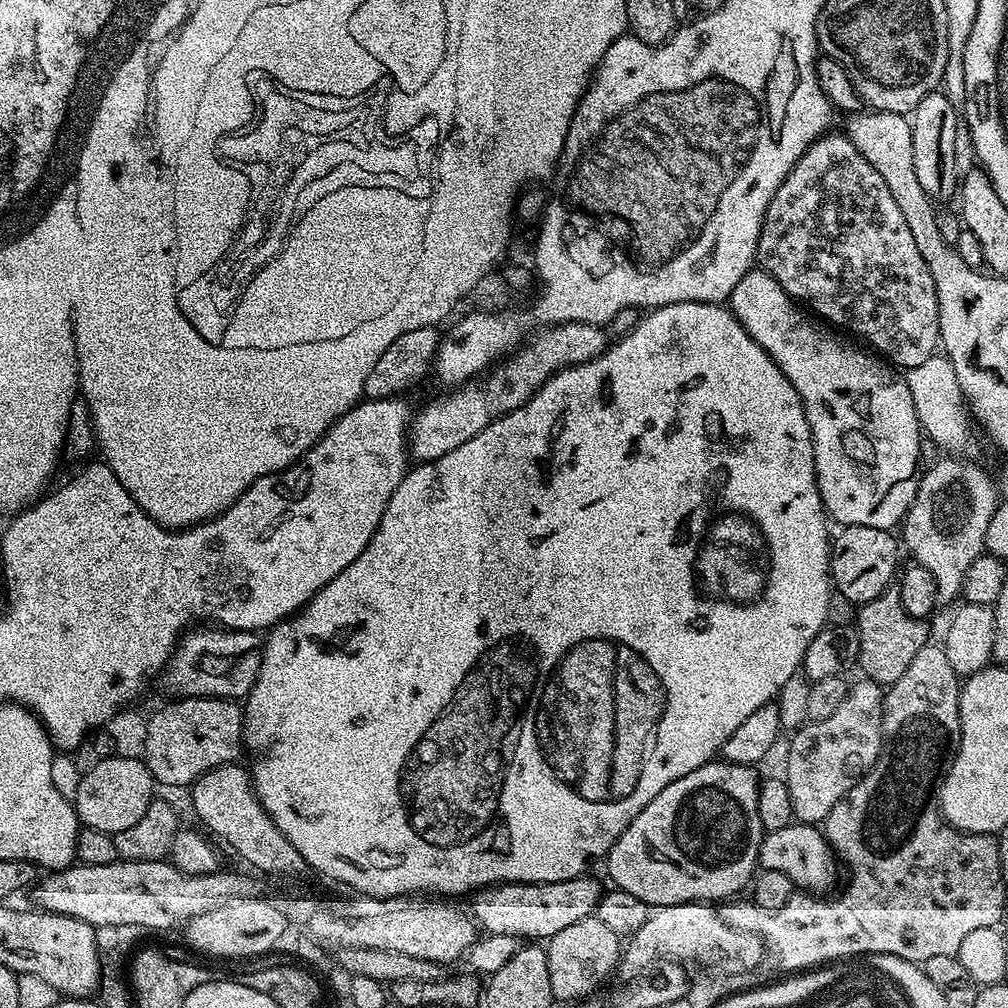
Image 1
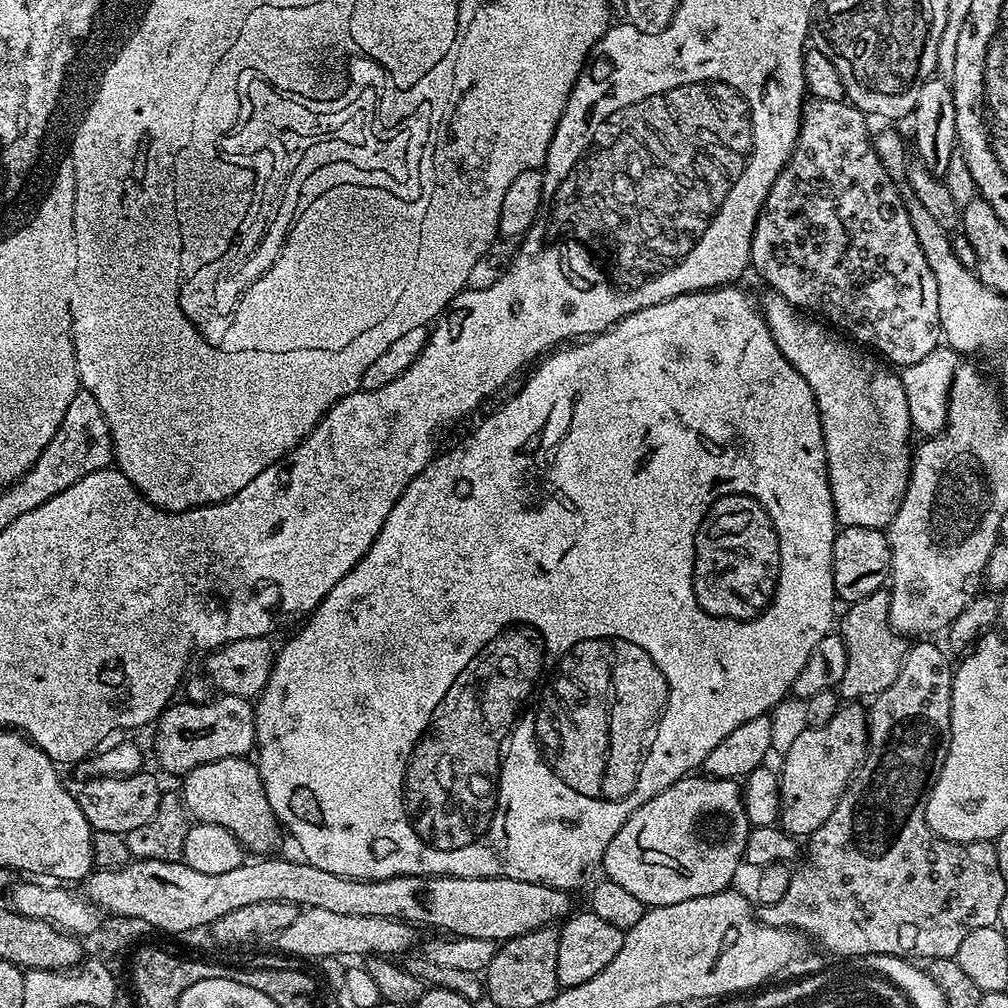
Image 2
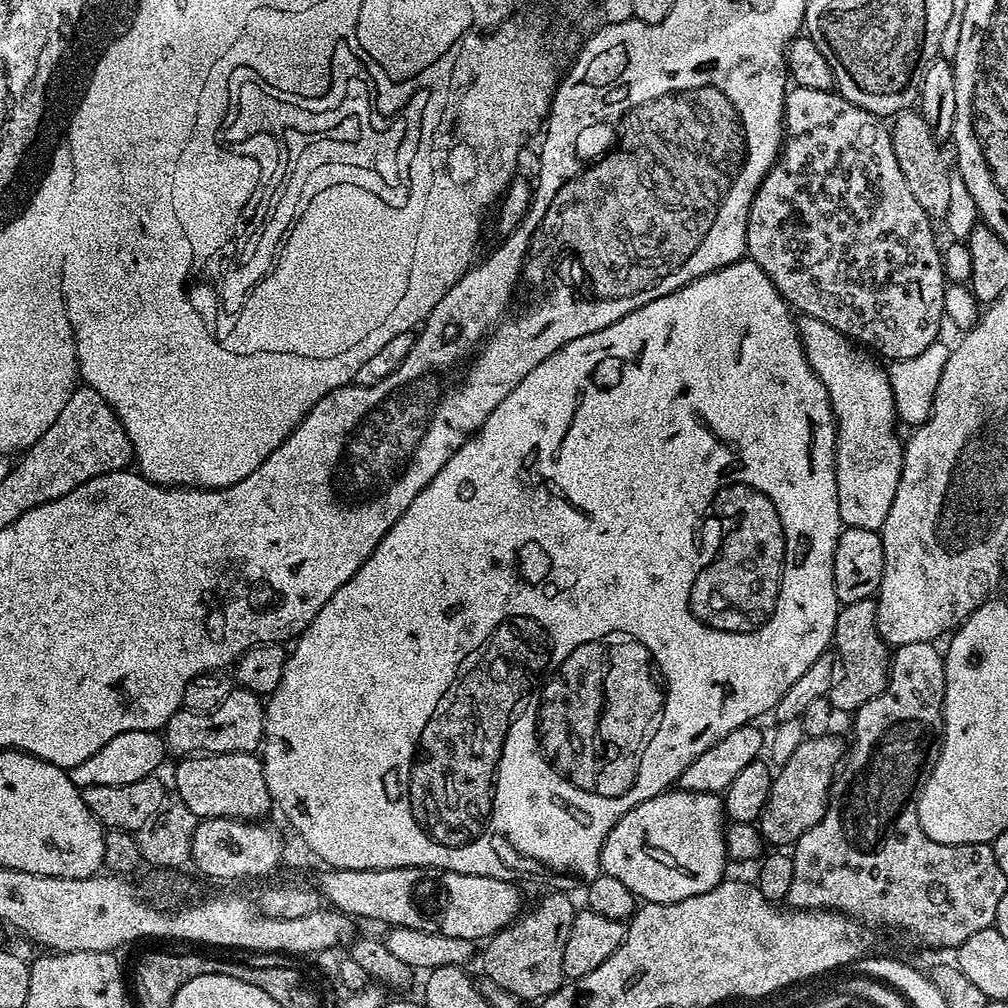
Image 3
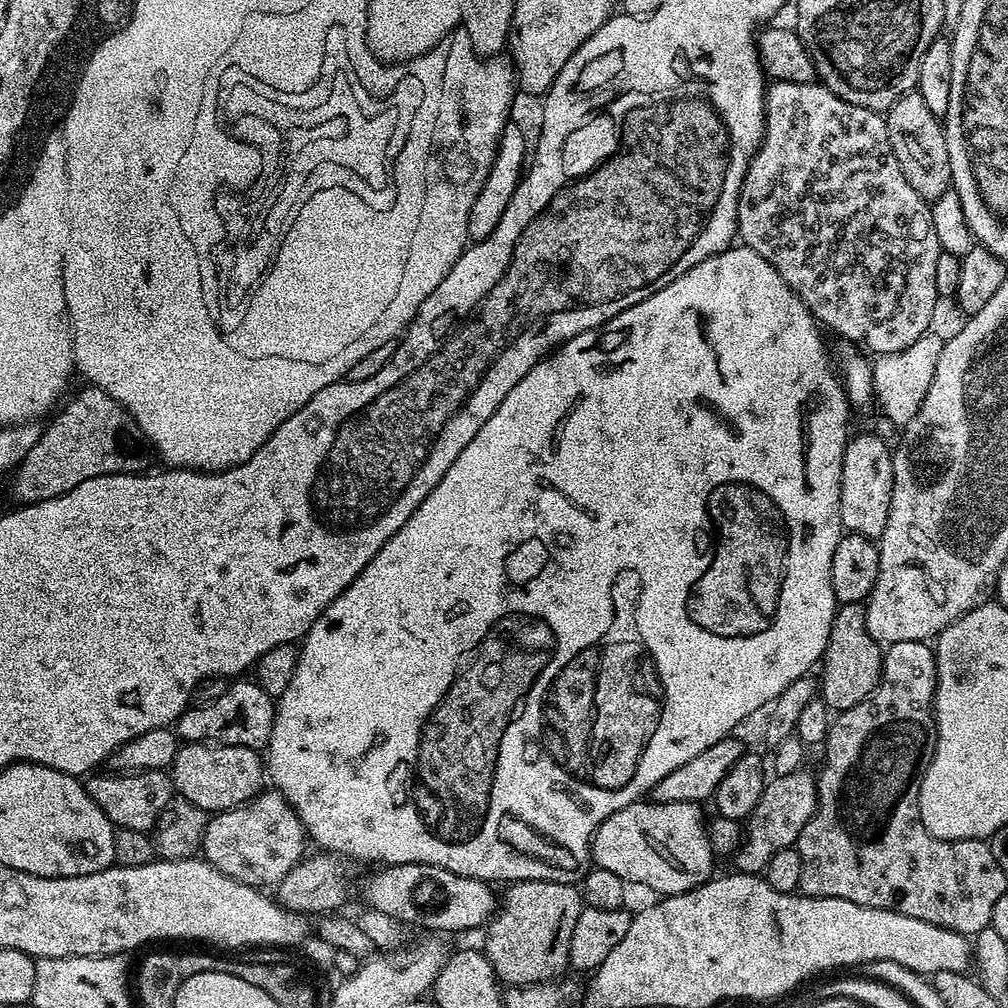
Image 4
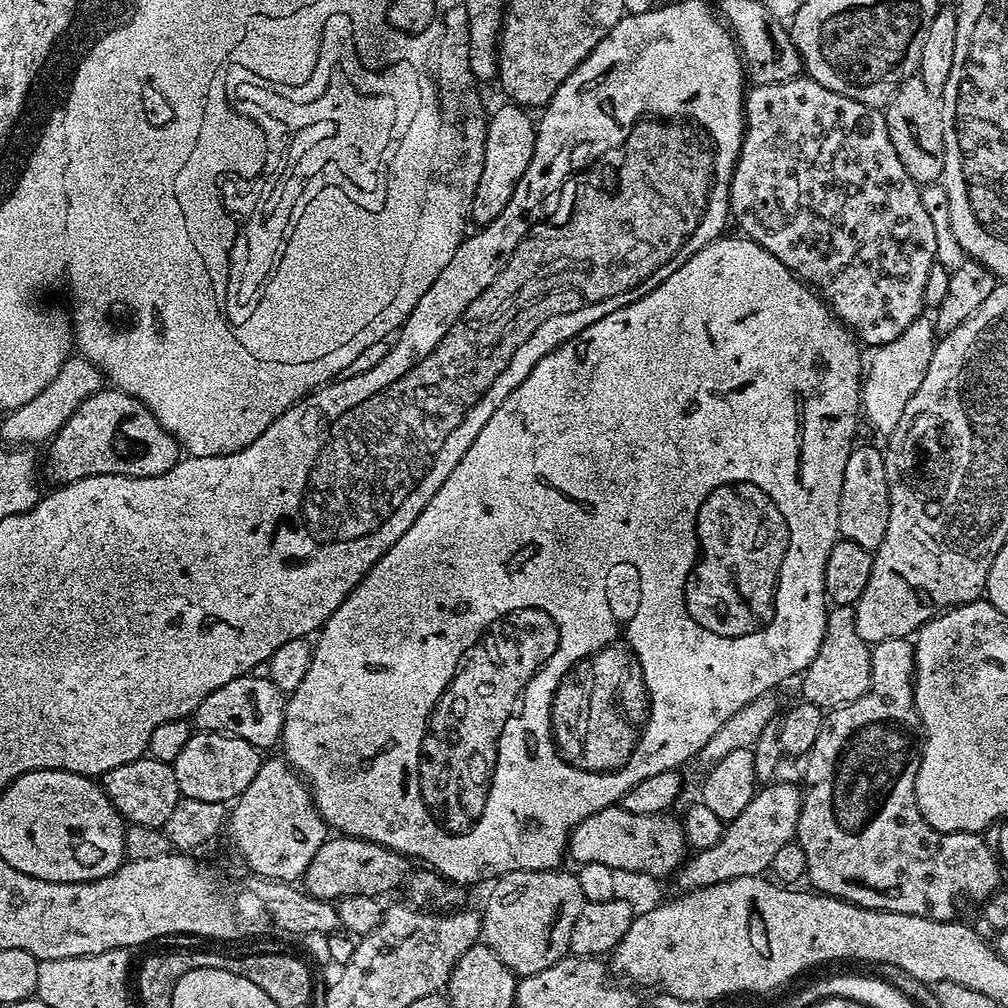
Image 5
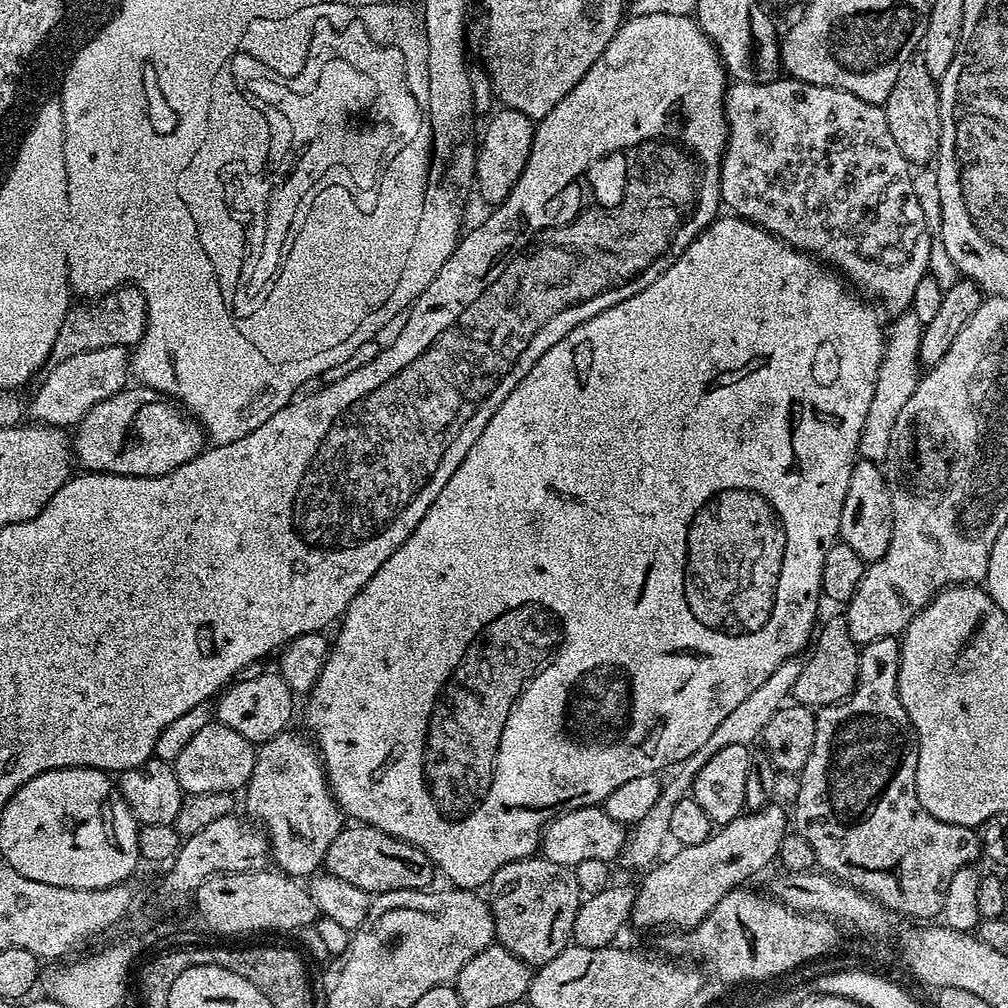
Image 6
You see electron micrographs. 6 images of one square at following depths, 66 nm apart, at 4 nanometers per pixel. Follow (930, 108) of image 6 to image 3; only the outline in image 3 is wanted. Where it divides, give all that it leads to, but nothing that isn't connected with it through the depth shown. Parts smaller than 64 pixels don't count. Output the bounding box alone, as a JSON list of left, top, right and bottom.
[890,110,953,221]

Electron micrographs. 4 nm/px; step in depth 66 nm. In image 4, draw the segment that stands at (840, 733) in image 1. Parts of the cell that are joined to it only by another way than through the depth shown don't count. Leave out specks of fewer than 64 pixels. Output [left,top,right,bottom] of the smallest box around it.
[734,770,816,873]

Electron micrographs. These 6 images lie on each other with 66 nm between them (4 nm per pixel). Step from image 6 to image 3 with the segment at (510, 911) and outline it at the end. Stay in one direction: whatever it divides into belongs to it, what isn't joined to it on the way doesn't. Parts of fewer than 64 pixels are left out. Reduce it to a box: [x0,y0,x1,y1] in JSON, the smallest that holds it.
[483,892,577,1002]

